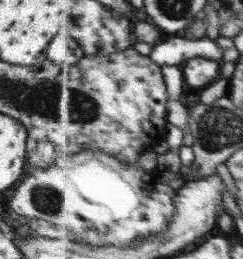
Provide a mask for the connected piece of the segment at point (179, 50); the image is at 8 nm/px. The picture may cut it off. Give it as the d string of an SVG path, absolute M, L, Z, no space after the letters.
M170 35L166 41L155 45L150 53L152 60L160 67L175 66L181 69L192 58L208 58L221 62L225 49L218 46L218 41L205 36L200 40Z

